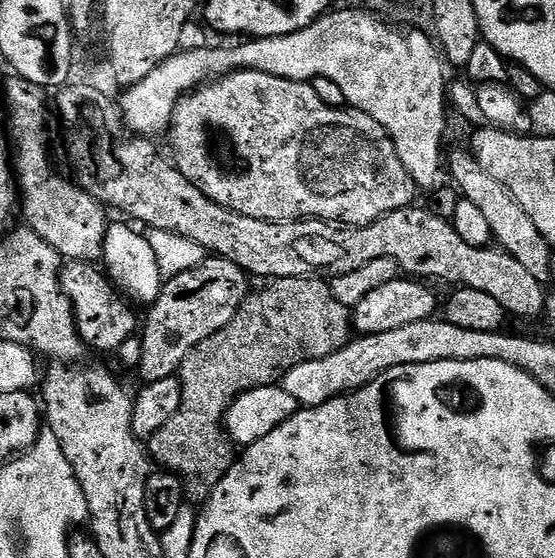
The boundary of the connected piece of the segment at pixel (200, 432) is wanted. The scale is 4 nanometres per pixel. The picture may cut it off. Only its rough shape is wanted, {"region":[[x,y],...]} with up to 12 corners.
{"region":[[276,278],[184,356],[148,454],[201,504],[226,409],[352,341],[329,281]]}

